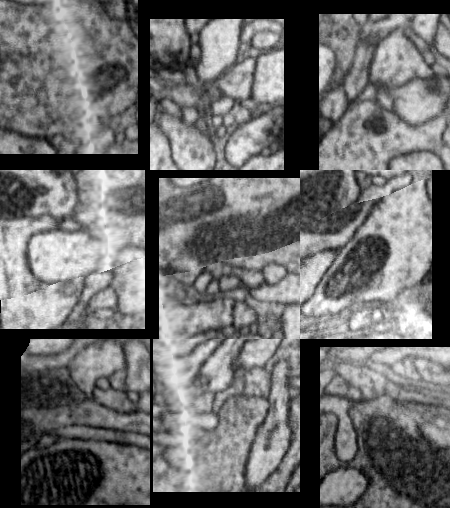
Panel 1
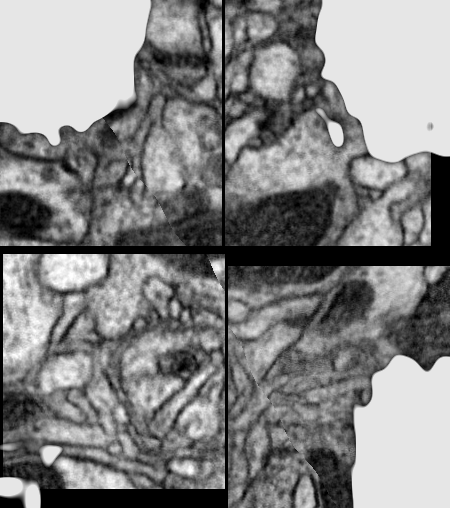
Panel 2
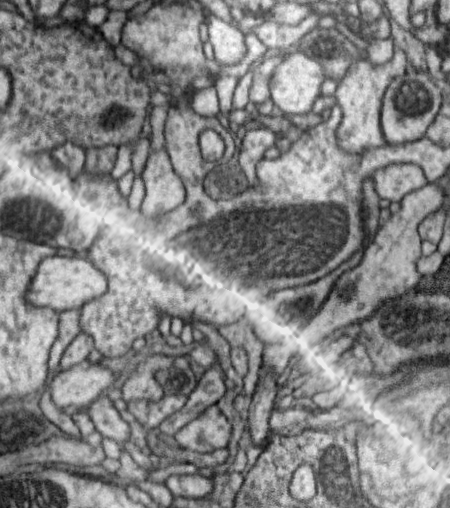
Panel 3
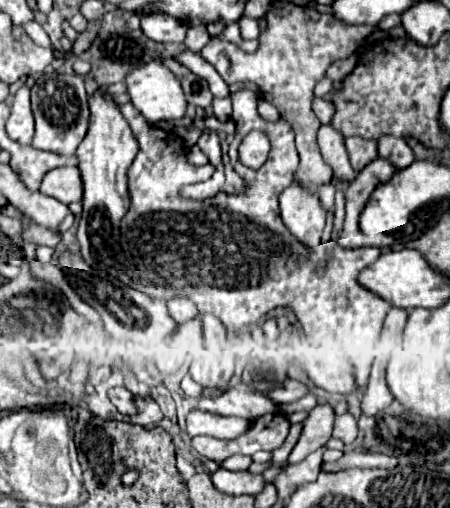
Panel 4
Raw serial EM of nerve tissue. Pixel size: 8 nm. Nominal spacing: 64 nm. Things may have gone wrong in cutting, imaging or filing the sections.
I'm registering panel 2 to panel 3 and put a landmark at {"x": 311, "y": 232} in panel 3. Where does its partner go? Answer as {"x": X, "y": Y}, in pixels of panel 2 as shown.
{"x": 293, "y": 221}

